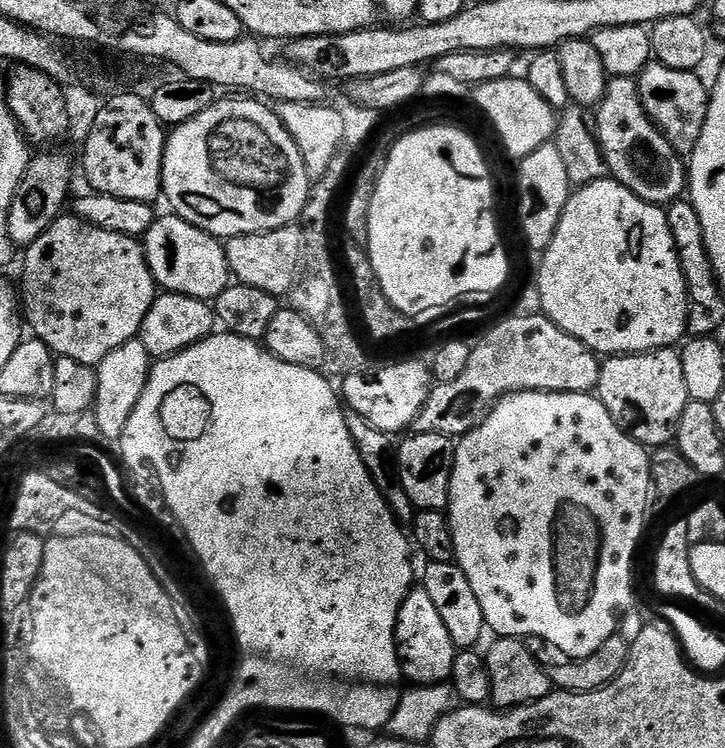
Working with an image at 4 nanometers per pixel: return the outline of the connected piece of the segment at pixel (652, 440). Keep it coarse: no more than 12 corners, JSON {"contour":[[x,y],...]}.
{"contour":[[679,351],[607,357],[595,395],[645,448],[689,402]]}

